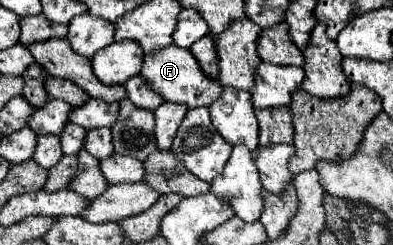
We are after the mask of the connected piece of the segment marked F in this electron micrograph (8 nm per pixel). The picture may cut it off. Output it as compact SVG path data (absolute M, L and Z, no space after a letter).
M173 44L167 46L167 48L155 50L151 54L145 54L143 68L141 68L141 78L163 100L179 102L179 104L185 104L187 108L209 106L215 98L219 98L219 90L221 90L219 80L203 78L203 72L195 66L195 58L189 50L183 50L183 48L173 46Z

